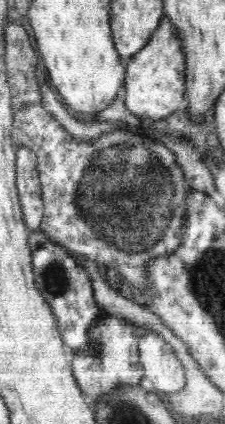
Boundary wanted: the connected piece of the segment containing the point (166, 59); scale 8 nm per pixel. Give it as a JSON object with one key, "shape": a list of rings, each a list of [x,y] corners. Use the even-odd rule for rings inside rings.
{"shape":[[[164,16],[150,41],[125,67],[124,95],[125,106],[137,116],[146,116],[157,120],[171,113],[178,112],[184,99],[185,55],[177,28]]]}

